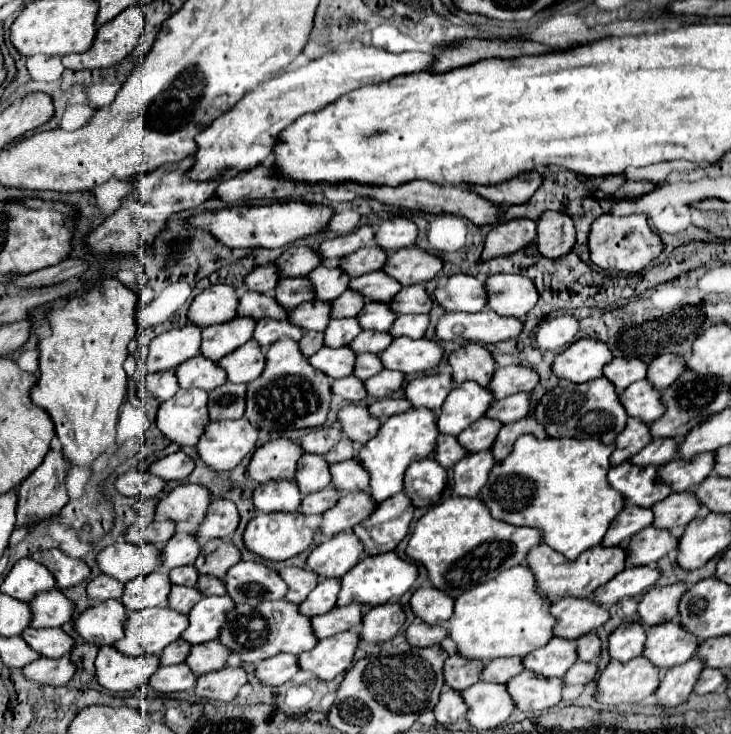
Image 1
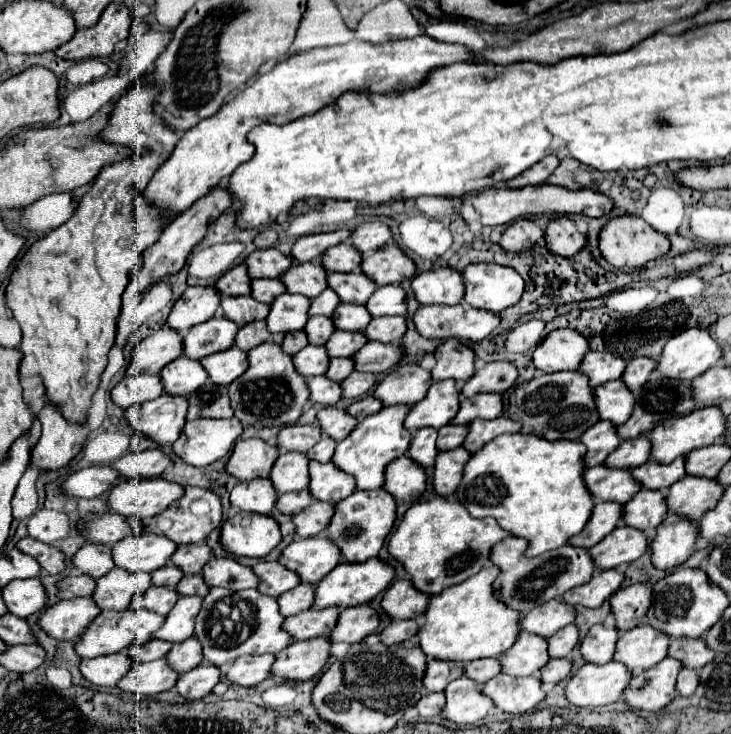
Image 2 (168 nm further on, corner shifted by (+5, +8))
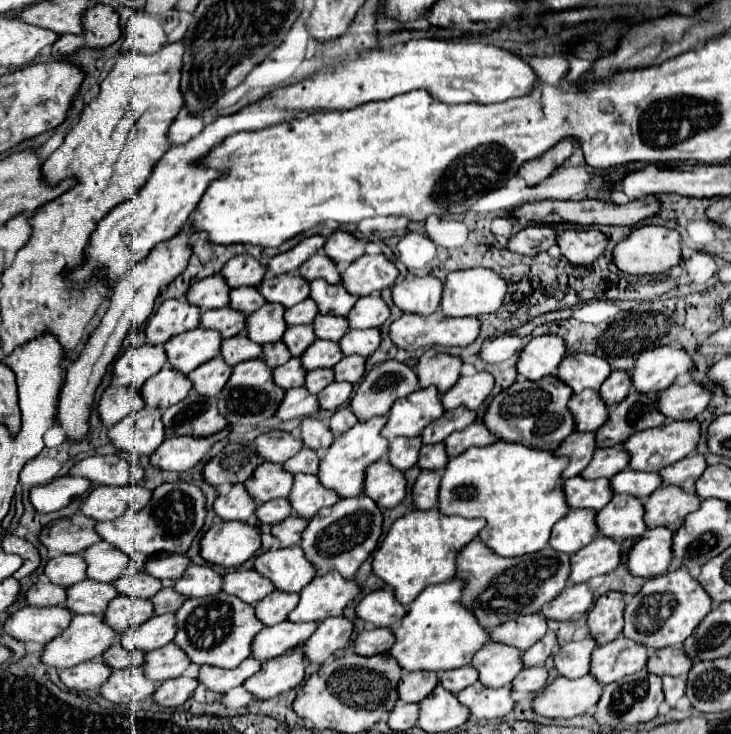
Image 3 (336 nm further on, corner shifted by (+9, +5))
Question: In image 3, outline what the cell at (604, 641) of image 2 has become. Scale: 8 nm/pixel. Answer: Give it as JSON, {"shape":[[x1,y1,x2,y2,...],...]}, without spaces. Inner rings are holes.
{"shape":[[584,638,580,642,568,642,560,646,560,650,554,654,556,672,564,678,586,676,590,654,594,648,596,648,596,642,592,642,592,638]]}

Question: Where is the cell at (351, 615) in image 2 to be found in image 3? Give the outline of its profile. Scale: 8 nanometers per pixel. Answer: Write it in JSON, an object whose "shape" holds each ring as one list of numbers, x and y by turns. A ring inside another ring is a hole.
{"shape":[[342,616,318,622,314,634,304,642,306,660,322,666,328,656,332,656,336,650,342,650,350,642,352,630,354,630,352,622,348,622]]}

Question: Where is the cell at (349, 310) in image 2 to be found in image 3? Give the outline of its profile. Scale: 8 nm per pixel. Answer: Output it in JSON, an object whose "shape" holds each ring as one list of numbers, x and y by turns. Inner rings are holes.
{"shape":[[318,314,318,316,314,318,314,322,312,322,312,328,314,328,316,338,338,342,338,340,346,334,348,324,344,322,344,318,336,318,336,316,322,316,322,314]]}

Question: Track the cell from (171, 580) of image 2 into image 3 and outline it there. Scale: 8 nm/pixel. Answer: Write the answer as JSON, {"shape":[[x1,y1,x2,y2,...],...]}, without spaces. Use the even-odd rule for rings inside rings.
{"shape":[[138,572,134,576,120,576,118,580,112,582,112,586,120,594,132,598,152,598,152,594,156,594,162,588,162,582,156,582,152,576]]}

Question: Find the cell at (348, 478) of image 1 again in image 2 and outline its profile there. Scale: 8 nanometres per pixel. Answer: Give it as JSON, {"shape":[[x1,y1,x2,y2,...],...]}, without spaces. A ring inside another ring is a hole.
{"shape":[[310,461,310,491,320,501,340,501,352,495,356,479,340,471,332,461,316,463]]}

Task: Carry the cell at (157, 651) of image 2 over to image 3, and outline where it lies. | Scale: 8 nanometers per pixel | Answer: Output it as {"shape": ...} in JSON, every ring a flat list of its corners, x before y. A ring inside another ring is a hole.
{"shape":[[114,644,114,646,110,646,110,648,102,654,102,660,104,660,110,668,120,670,120,668,128,668,128,666,138,666,140,662,144,662,144,654,124,650,124,646]]}

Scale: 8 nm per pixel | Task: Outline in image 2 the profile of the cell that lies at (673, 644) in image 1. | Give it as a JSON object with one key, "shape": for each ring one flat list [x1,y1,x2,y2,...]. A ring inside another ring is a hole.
{"shape":[[642,623,630,631,624,631,616,643,614,661,624,663,634,673,644,671,660,663,668,655,670,635]]}

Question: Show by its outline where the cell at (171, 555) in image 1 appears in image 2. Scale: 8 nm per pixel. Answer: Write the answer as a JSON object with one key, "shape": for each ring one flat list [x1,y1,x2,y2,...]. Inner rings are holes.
{"shape":[[138,533,128,535,120,543,116,543,112,547,112,555,116,567,124,567,128,571,152,573,158,567,164,567,176,549,178,545,166,539,164,535]]}

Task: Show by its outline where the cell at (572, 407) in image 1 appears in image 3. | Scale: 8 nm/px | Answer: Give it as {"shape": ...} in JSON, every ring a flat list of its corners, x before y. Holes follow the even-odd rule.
{"shape":[[544,376,536,382,518,380,510,388,504,388,492,398,484,412,484,426,500,442,516,442,534,450,556,450,556,446,574,432,572,412,566,402,572,396,572,390,564,382,556,382,554,376]]}

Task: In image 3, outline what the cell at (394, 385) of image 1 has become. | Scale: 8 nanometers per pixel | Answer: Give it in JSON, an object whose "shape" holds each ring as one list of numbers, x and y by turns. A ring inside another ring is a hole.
{"shape":[[332,382,318,394,320,410,336,410,344,406,350,398,352,384,350,382]]}

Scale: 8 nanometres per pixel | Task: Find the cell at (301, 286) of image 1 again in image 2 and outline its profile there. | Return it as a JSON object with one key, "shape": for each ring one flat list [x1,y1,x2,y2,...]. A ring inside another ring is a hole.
{"shape":[[252,279,252,297,262,303,270,305,282,293,286,293,282,279]]}

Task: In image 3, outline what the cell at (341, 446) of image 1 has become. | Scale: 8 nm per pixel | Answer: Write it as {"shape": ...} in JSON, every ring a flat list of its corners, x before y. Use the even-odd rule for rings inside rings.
{"shape":[[302,448,296,456,292,456,288,462,282,464,282,468,290,474,318,474,318,466,320,466,320,458,316,456,314,450]]}

